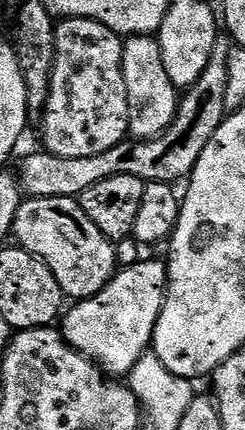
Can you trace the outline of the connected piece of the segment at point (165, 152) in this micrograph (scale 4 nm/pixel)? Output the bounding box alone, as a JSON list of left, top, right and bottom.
[18,35,229,199]

